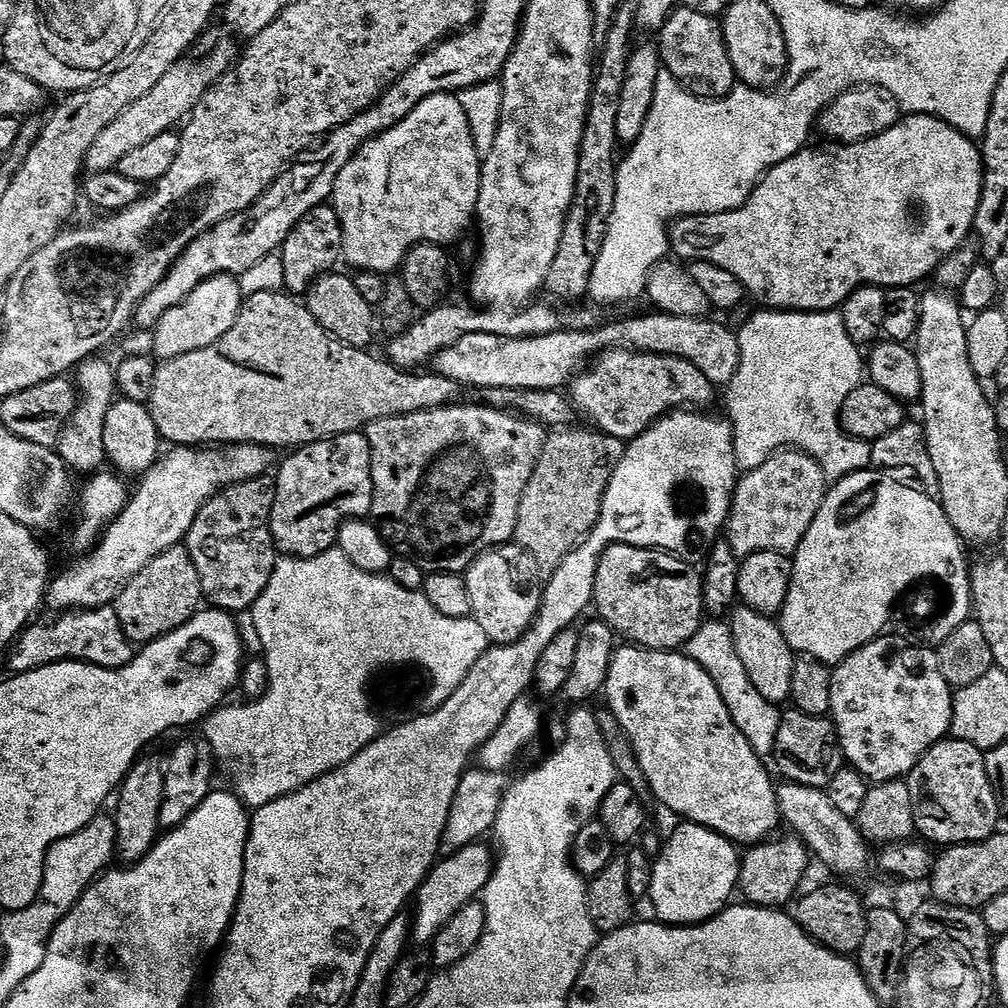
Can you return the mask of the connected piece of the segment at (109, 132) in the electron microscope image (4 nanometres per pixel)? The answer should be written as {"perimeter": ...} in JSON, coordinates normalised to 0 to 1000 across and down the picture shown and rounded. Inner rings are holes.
{"perimeter":[[[218,40],[199,60],[188,59],[186,62],[174,63],[169,69],[169,73],[164,73],[157,85],[145,93],[145,97],[133,101],[129,109],[117,113],[101,133],[97,133],[97,138],[93,140],[93,145],[89,145],[85,167],[87,171],[110,171],[129,153],[129,149],[134,149],[137,145],[142,145],[149,141],[149,137],[157,137],[157,133],[170,131],[189,112],[197,99],[203,95],[207,87],[223,75],[226,68],[234,63],[236,59],[235,41]],[[188,63],[188,63],[187,63]],[[180,118],[180,119],[179,119]],[[179,119],[179,120],[178,120]]]}

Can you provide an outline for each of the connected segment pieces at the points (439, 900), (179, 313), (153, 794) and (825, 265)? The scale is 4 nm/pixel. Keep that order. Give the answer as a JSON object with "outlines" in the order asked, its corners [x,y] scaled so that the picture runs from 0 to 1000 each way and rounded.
{"outlines":[[[[480,835],[467,837],[458,843],[434,852],[429,858],[428,865],[411,890],[413,910],[410,908],[407,916],[409,918],[408,932],[412,936],[413,933],[417,936],[414,938],[428,938],[435,923],[438,923],[438,919],[442,919],[442,915],[446,915],[446,911],[450,911],[450,907],[458,903],[458,899],[469,896],[479,886],[480,881],[486,875],[490,860],[489,842],[487,845],[482,838],[483,836]]],[[[213,274],[200,280],[192,288],[188,288],[188,292],[185,292],[185,296],[177,300],[177,304],[169,304],[169,308],[165,308],[161,315],[157,315],[154,325],[150,326],[152,331],[150,352],[156,358],[162,359],[181,355],[181,351],[192,351],[192,347],[204,347],[204,343],[212,343],[212,339],[216,339],[216,335],[220,335],[220,331],[224,331],[228,323],[232,323],[243,297],[244,295],[238,291],[238,279],[233,274]]],[[[136,753],[127,770],[117,783],[114,791],[115,806],[115,849],[124,858],[135,857],[156,835],[160,828],[159,805],[161,804],[161,788],[163,787],[163,764],[160,755]]],[[[901,113],[889,120],[883,129],[871,133],[862,139],[850,143],[834,143],[832,141],[818,142],[818,147],[806,147],[799,145],[792,153],[780,157],[772,165],[754,176],[754,182],[744,192],[744,196],[735,206],[727,210],[713,210],[703,214],[676,214],[668,218],[663,232],[665,250],[672,259],[708,260],[708,264],[716,264],[732,280],[736,280],[739,291],[746,294],[762,308],[775,310],[824,310],[832,307],[837,297],[857,282],[866,282],[869,286],[878,288],[883,286],[903,286],[912,283],[912,278],[917,278],[928,271],[929,265],[942,252],[957,245],[959,234],[963,235],[968,220],[968,209],[972,199],[972,189],[976,184],[976,160],[969,140],[963,135],[956,135],[948,127],[943,127],[926,115]]]]}

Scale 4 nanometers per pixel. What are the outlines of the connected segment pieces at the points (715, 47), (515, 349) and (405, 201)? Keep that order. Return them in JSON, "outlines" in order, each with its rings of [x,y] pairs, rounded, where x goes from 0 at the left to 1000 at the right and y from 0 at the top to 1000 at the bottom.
{"outlines":[[[[678,6],[672,8],[655,27],[653,47],[658,70],[669,73],[673,82],[692,97],[715,99],[732,85],[730,70],[718,45],[718,30],[715,21],[709,16],[692,14],[692,10]]],[[[644,309],[644,313],[629,313],[625,317],[613,317],[609,321],[598,320],[593,325],[564,329],[557,327],[550,331],[537,333],[523,333],[522,335],[502,335],[492,331],[462,331],[442,347],[438,347],[431,358],[431,368],[441,373],[461,386],[473,385],[501,385],[502,387],[542,387],[550,389],[560,387],[567,378],[579,368],[581,362],[590,357],[596,349],[604,349],[607,345],[625,345],[633,349],[657,351],[658,353],[672,353],[681,355],[681,359],[688,359],[700,375],[711,383],[721,383],[728,375],[734,362],[734,334],[718,321],[713,321],[707,315],[677,315],[666,313],[660,310]]],[[[439,91],[423,97],[395,125],[360,143],[339,173],[335,173],[327,201],[339,220],[340,257],[359,270],[389,272],[413,242],[446,243],[447,238],[463,228],[464,221],[469,221],[477,162],[478,153],[470,145],[466,121],[462,121],[462,109],[458,109],[455,94]]]]}

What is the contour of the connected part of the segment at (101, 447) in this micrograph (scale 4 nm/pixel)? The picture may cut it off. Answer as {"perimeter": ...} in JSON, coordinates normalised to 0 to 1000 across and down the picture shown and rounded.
{"perimeter":[[[88,355],[74,366],[73,380],[77,386],[77,396],[73,411],[65,419],[65,423],[60,432],[54,447],[62,454],[62,458],[72,468],[83,468],[82,470],[94,470],[104,463],[107,451],[105,450],[105,411],[109,411],[115,387],[115,366],[109,360],[99,357],[100,355]]]}

